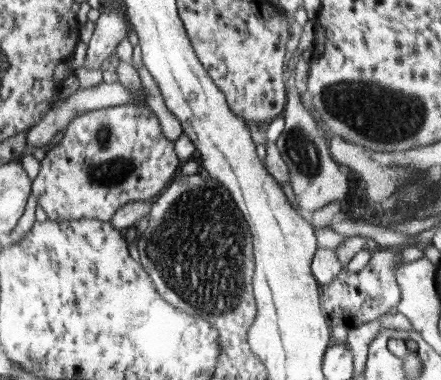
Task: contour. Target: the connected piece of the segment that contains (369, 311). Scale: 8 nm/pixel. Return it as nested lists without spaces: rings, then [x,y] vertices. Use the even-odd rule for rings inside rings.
[[[379,247],[371,255],[362,270],[348,272],[346,267],[342,267],[336,278],[329,284],[320,285],[322,290],[321,309],[332,327],[339,325],[339,323],[348,327],[358,327],[368,321],[376,321],[380,316],[387,314],[392,307],[397,307],[401,291],[396,281],[396,269],[402,263],[398,248]]]

